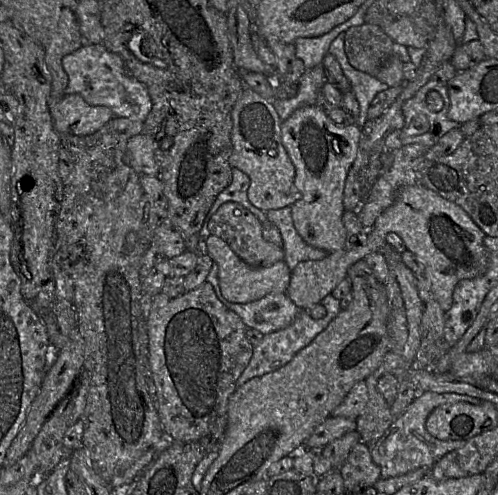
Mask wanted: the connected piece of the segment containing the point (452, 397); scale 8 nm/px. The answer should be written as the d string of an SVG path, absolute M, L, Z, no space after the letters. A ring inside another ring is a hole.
M419 392L413 403L399 417L396 417L387 431L371 446L373 462L381 469L380 478L387 479L407 474L419 468L431 468L448 453L463 447L467 441L442 441L428 433L425 423L429 415L442 405L467 402L481 405L482 400L455 393Z

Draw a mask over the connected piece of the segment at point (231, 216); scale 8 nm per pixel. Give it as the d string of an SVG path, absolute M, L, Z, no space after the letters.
M237 202L223 203L208 222L210 234L223 240L230 249L251 267L267 267L284 259L284 249L266 241L263 237L263 223Z

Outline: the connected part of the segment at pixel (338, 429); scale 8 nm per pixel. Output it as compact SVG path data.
M330 416L307 438L304 447L309 450L320 451L333 440L355 430L356 419Z

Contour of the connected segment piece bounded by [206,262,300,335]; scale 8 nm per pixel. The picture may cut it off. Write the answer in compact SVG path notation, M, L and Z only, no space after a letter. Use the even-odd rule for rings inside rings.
M215 262L206 277L206 282L209 282L213 286L219 301L234 311L247 328L256 329L263 335L289 326L300 310L290 300L287 293L269 294L259 300L246 304L227 301L220 291L218 266ZM258 313L263 318L262 322L256 322L255 320L255 316Z

